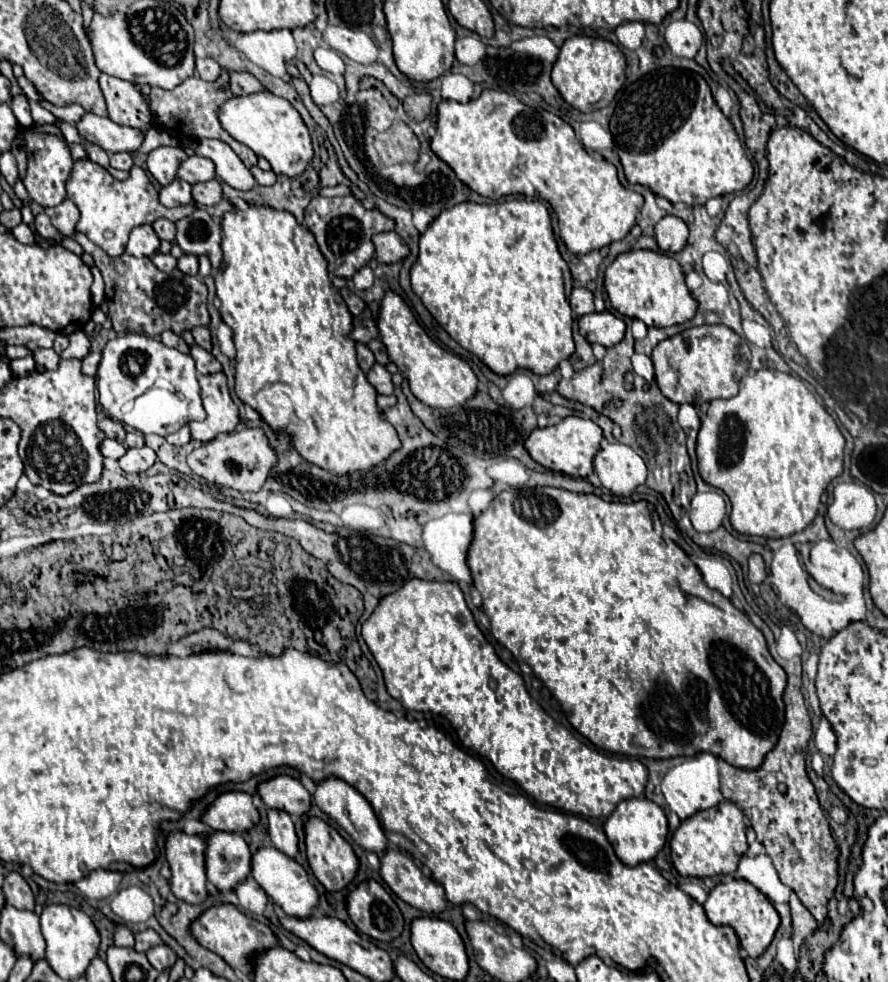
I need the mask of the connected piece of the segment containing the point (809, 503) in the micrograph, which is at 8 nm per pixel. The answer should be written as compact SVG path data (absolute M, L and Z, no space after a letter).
M758 370L758 372L748 372L742 380L740 380L740 392L730 398L730 400L712 400L710 408L702 420L702 428L700 428L700 438L696 442L696 454L698 454L698 472L702 476L702 480L710 486L720 488L722 492L726 492L726 496L730 498L732 504L732 512L730 512L730 524L736 532L740 534L748 534L748 536L764 536L764 538L784 538L788 534L796 534L802 532L818 514L820 508L820 496L826 490L826 486L842 474L842 460L844 460L844 436L840 434L834 418L826 412L826 408L814 398L814 394L804 386L804 382L800 378L794 378L790 374L778 372L778 370Z

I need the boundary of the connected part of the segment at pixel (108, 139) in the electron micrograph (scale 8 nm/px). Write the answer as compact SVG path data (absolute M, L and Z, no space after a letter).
M86 112L76 122L76 128L86 142L106 152L136 152L144 138L140 132L134 132L134 128L120 126L108 116L96 116L94 112Z

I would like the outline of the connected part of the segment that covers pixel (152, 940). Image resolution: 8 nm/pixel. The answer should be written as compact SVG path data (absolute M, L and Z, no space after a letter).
M146 928L146 930L142 930L142 932L138 932L138 934L136 934L134 950L136 950L136 952L146 952L148 948L158 946L160 942L162 942L162 940L160 940L158 932L154 932L152 928Z

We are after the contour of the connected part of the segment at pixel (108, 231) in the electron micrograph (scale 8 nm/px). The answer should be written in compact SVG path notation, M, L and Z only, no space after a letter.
M80 158L74 164L66 180L66 192L68 192L68 198L80 210L76 232L86 234L94 244L98 244L110 256L124 254L124 246L132 228L142 226L142 224L152 224L158 218L168 218L176 222L180 218L190 216L190 212L196 210L196 204L186 204L186 206L176 206L176 208L162 206L158 200L158 190L150 184L146 172L138 166L130 170L128 180L120 182L112 178L102 166L94 164L88 158Z

